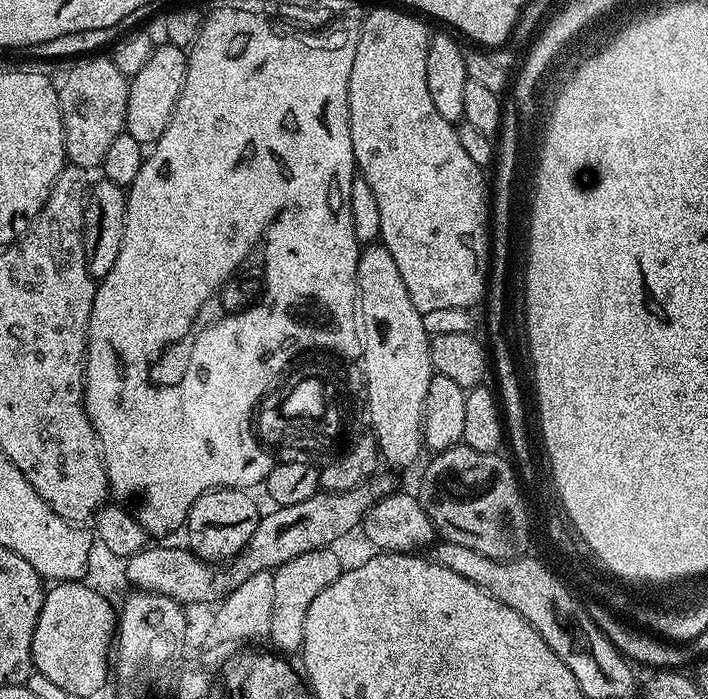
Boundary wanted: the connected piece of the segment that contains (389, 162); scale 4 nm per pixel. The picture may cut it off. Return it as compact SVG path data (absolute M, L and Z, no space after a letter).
M399 7L376 8L363 17L358 38L358 50L354 50L354 66L350 66L350 82L348 83L348 121L350 122L350 142L354 150L354 158L359 175L374 190L374 199L378 202L378 211L382 213L380 240L384 248L390 250L398 271L402 273L402 282L406 282L406 294L410 294L410 302L419 312L430 310L450 310L451 308L475 309L476 303L486 296L488 277L490 275L490 188L484 184L485 169L478 167L466 154L462 142L458 142L458 131L453 121L442 118L434 101L430 98L430 90L426 86L426 54L430 39L429 25L419 15Z

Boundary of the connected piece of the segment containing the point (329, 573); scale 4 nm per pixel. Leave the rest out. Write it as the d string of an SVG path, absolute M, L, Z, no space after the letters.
M335 547L322 550L310 550L310 554L298 554L298 558L290 558L282 567L272 572L274 578L274 610L270 614L270 634L267 639L271 647L280 654L299 653L304 646L306 634L306 610L310 610L310 602L330 586L341 574L340 556Z

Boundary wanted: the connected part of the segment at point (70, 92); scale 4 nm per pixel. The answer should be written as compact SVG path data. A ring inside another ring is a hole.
M96 54L73 64L76 65L58 84L64 127L64 155L67 163L76 164L79 168L99 169L114 138L124 132L129 77L124 76L122 70L118 70L112 59L104 54Z

